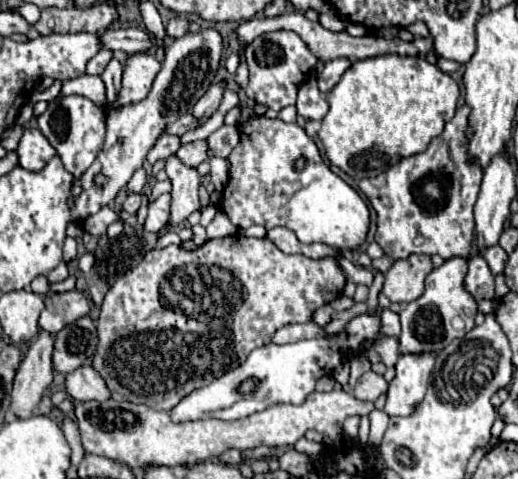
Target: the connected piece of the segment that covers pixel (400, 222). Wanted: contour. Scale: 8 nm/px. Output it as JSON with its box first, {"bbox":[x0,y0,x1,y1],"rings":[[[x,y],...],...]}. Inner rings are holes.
{"bbox":[359,106,483,260],"rings":[[[457,106],[455,116],[445,122],[445,130],[433,138],[425,152],[403,158],[399,164],[381,172],[375,178],[359,182],[361,192],[369,198],[377,212],[375,242],[393,260],[409,254],[439,254],[441,258],[469,258],[473,242],[473,206],[477,202],[483,170],[467,162],[467,116],[469,106]],[[421,234],[423,244],[415,246],[415,236]]]}

